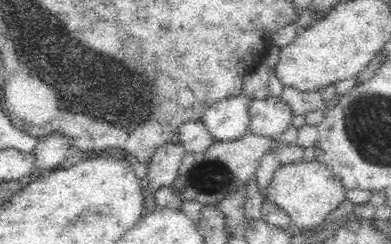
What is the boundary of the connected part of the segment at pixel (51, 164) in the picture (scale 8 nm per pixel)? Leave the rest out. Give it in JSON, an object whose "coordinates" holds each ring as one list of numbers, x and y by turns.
{"coordinates":[[57,134,38,140,32,154,32,175,45,169,54,169,66,160,70,148]]}

